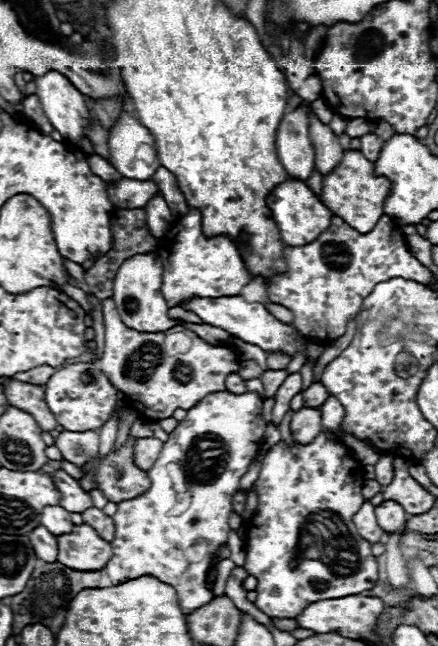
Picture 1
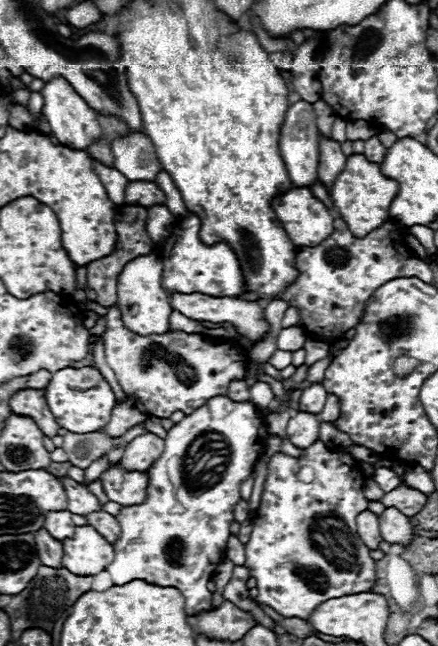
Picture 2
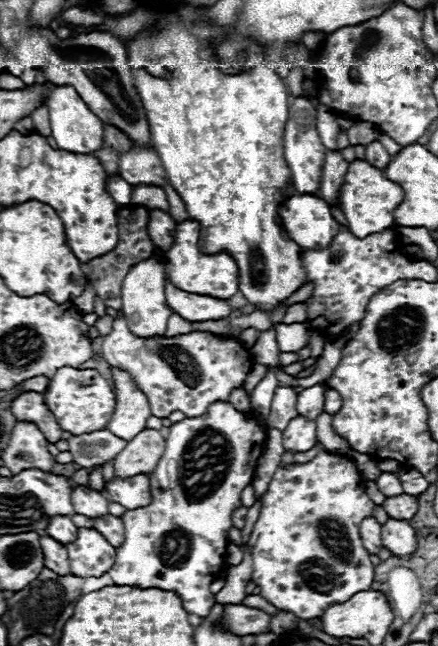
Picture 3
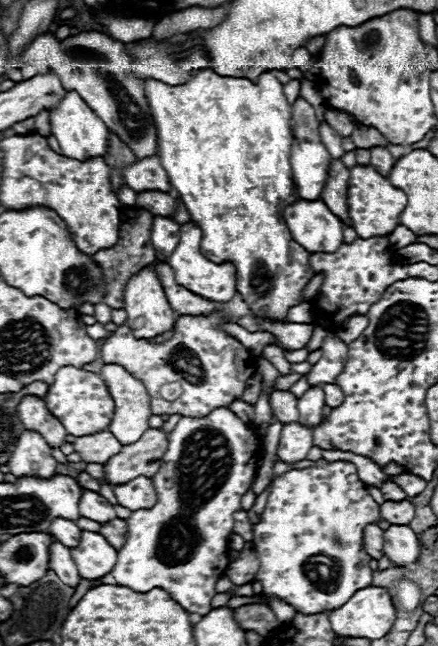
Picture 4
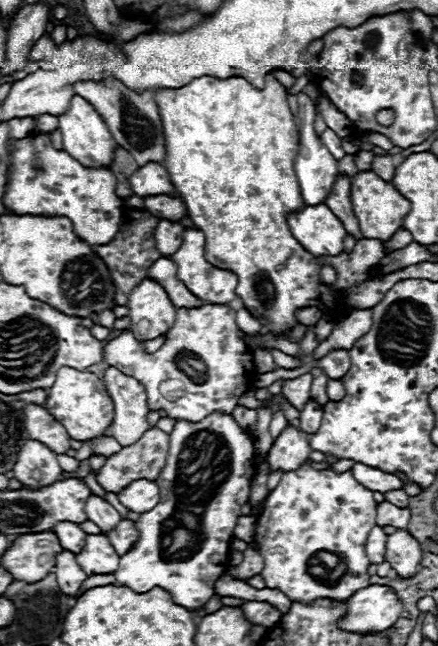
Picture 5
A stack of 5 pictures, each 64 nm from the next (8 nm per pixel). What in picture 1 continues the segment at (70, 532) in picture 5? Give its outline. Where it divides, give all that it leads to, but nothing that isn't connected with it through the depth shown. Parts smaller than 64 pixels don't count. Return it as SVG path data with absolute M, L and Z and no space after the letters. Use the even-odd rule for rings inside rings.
M44 506L40 524L46 526L54 536L66 534L66 530L70 530L70 526L72 526L70 512L64 510L62 506Z

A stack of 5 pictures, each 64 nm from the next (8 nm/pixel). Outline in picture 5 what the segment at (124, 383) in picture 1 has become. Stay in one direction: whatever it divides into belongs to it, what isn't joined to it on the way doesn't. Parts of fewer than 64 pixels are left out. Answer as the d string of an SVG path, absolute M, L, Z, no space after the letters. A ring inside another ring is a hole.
M206 304L198 310L178 310L176 322L160 350L148 354L144 342L138 342L130 330L122 330L116 338L106 342L104 360L142 382L148 392L150 410L164 410L168 418L200 422L214 410L230 414L238 398L258 376L252 350L240 338L234 316L234 310L220 304ZM166 380L182 382L182 396L178 400L168 400L160 394L160 384Z

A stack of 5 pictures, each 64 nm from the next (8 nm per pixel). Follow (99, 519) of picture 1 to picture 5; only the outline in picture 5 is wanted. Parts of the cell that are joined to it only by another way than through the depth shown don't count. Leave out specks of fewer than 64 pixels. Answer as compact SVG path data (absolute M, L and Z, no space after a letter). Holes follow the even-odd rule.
M120 520L120 524L106 532L106 538L110 538L110 544L114 546L114 550L118 550L118 554L122 556L138 538L138 532L134 528L134 522L132 520Z

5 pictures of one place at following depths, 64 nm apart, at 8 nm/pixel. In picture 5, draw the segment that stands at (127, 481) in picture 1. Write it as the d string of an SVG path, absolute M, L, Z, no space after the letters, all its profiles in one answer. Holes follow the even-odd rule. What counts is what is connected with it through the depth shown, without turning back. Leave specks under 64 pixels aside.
M134 480L120 494L118 500L132 512L148 512L160 502L160 492L156 482L150 480Z

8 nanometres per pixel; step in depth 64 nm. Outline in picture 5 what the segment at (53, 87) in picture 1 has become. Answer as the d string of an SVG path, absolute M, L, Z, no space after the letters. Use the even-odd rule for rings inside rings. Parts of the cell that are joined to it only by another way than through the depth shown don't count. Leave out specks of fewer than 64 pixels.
M72 96L70 106L64 114L58 116L58 130L62 134L62 146L64 150L84 166L108 166L114 158L116 140L112 138L108 126L98 116L98 112L80 96Z

